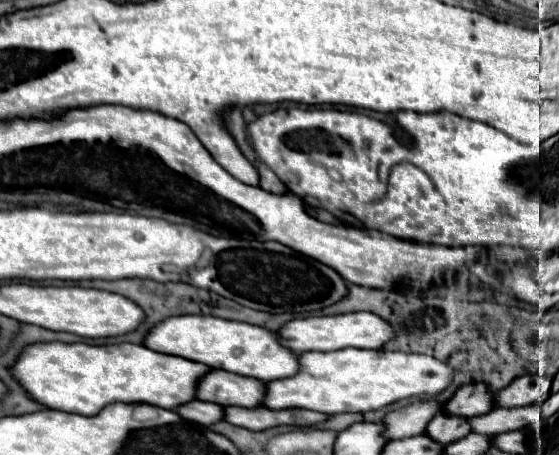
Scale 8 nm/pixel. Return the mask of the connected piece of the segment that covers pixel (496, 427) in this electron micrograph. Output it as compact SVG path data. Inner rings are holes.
M495 406L489 414L481 414L477 418L471 418L471 430L477 434L497 436L509 430L519 430L529 424L535 424L535 418L543 418L543 408L537 406L519 406L519 408L499 408Z

